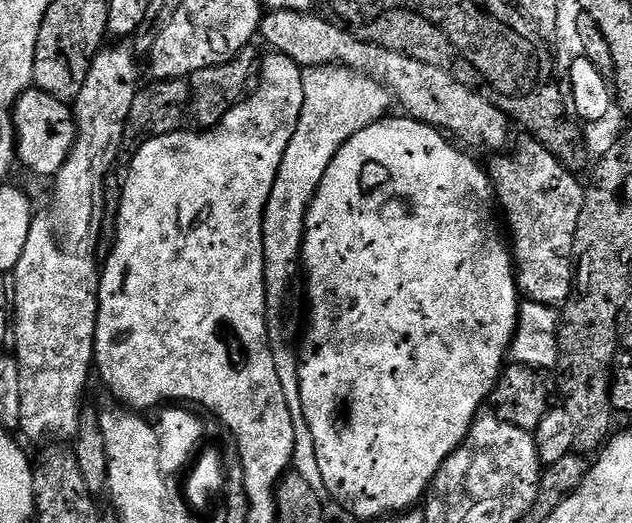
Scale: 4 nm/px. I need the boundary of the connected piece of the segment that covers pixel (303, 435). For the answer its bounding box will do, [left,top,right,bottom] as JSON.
[262,66,394,499]

